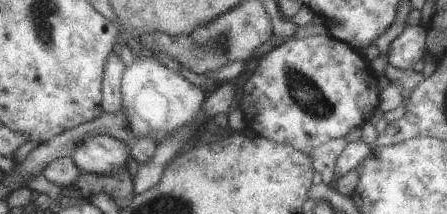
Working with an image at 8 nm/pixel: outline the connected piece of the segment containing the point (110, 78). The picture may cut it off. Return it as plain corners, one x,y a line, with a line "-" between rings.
110,50
108,56
106,56
106,64
104,64
104,71
101,77
102,113
116,112
118,108
121,108
119,83
124,68
119,54

